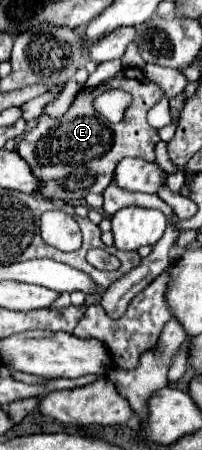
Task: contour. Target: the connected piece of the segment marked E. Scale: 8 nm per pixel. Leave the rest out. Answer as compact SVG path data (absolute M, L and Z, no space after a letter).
M138 68L122 70L112 80L108 80L106 86L122 88L134 96L134 102L122 122L110 124L94 112L92 98L96 96L96 88L104 88L104 84L100 84L82 90L62 118L54 120L42 114L38 118L38 124L18 144L18 154L40 178L42 196L62 198L66 202L80 200L90 192L104 192L104 188L112 184L116 162L120 162L122 158L132 156L144 158L148 162L154 160L154 146L160 142L160 136L156 128L148 126L146 114L156 102L160 102L160 98L164 98L164 90L160 90L156 82L148 80Z

